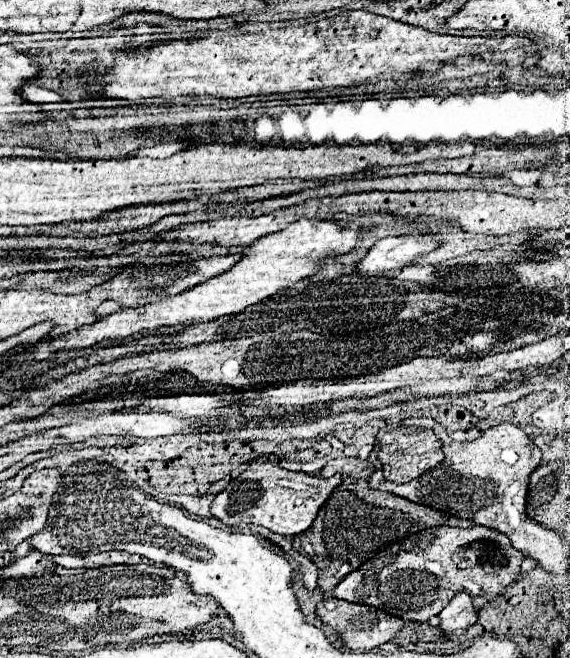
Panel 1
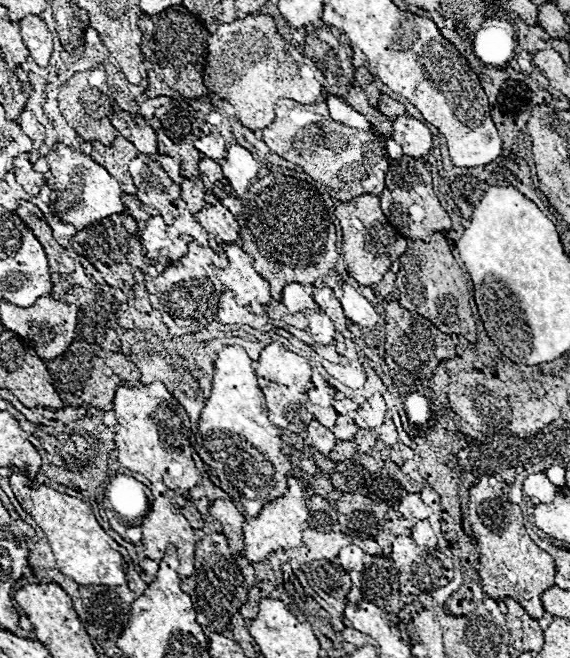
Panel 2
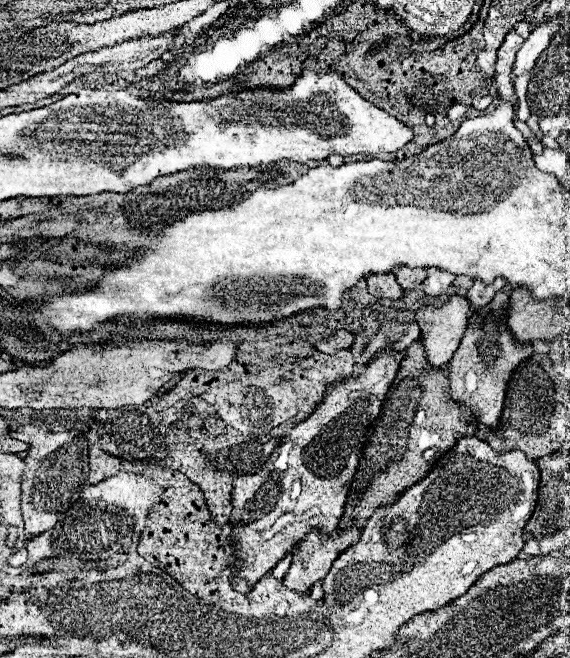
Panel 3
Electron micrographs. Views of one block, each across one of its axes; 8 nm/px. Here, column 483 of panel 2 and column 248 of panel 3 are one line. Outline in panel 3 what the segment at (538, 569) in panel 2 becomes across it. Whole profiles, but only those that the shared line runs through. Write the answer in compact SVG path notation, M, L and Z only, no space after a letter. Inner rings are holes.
M386 348L376 354L376 358L366 366L364 374L328 384L324 390L324 398L322 402L318 402L316 410L282 438L280 446L276 448L276 456L270 456L270 460L264 464L264 468L258 474L242 476L234 482L230 522L234 524L236 534L232 538L232 546L234 546L234 554L242 560L242 566L238 568L238 574L232 582L234 590L248 592L258 582L258 578L270 572L294 548L294 544L304 534L310 532L310 528L320 528L326 534L338 528L338 522L344 514L344 506L348 502L350 482L354 482L354 476L358 472L360 454L370 424L378 418L380 408L398 374L402 360L404 360L404 350L396 352L392 348Z

